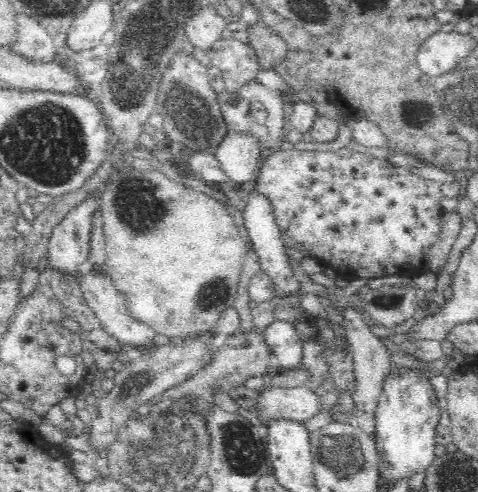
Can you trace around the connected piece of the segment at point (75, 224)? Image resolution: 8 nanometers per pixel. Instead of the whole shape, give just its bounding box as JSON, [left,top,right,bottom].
[48,194,101,275]

